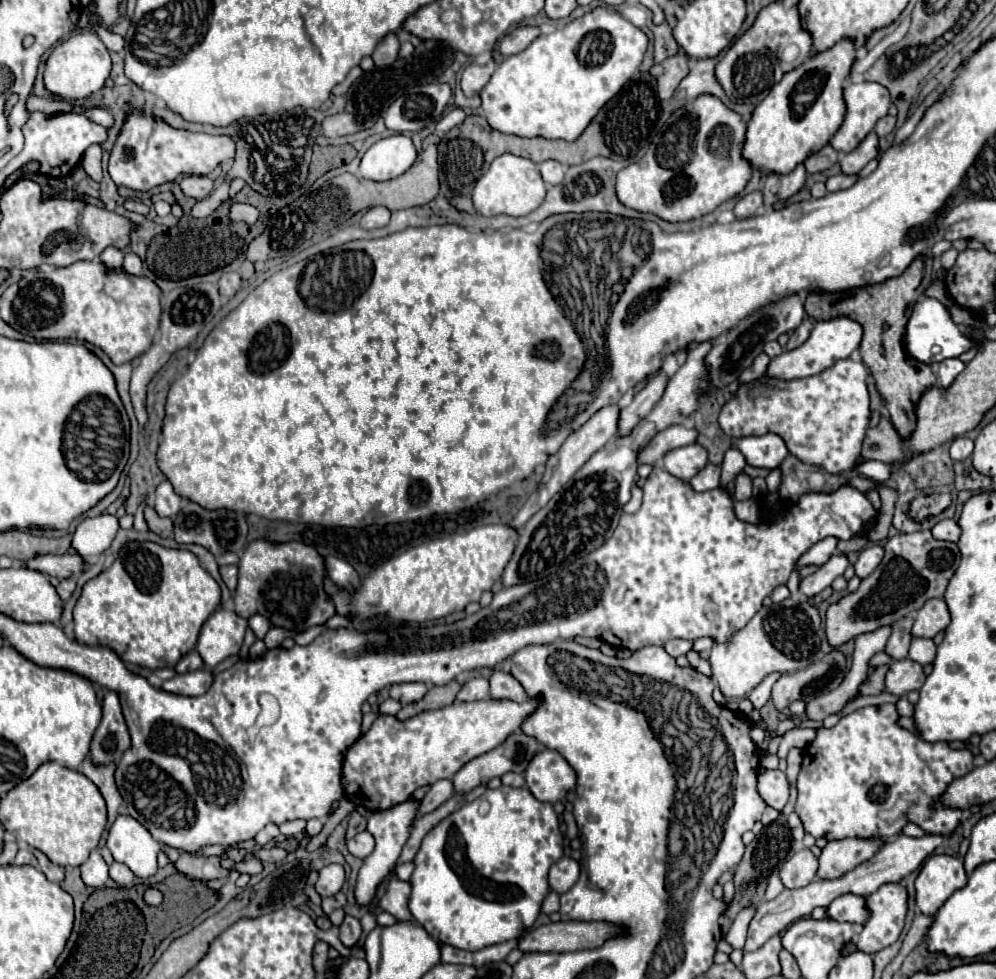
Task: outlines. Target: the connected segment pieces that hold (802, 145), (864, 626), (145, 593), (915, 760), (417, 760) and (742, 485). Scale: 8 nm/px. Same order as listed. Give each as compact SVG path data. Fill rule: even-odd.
M844 39L824 53L812 53L812 57L804 61L798 69L784 75L784 79L776 83L776 87L772 87L768 97L754 109L748 121L746 143L742 149L744 159L748 159L752 167L758 167L762 175L770 175L770 173L782 175L782 173L792 171L796 165L804 163L808 155L814 155L816 151L820 151L824 143L830 143L830 139L834 137L834 133L844 121L846 107L844 107L844 97L842 97L842 85L850 73L852 63L854 63L854 45L852 41Z
M930 531L896 535L888 539L884 549L886 555L880 567L876 567L872 575L862 579L856 591L846 593L840 599L840 603L830 603L826 611L826 637L834 649L856 639L856 635L876 631L876 627L892 627L896 621L924 607L928 599L942 597L954 573L952 553L954 553L954 565L960 563L960 551L956 543L936 541L930 535Z
M126 543L110 569L88 581L74 607L78 643L108 647L124 663L146 669L174 667L196 647L200 627L220 605L220 585L186 549Z
M884 703L884 705L870 705L870 707L864 707L864 709L858 709L850 715L844 715L832 729L826 729L826 727L820 727L816 731L816 739L804 749L804 759L802 759L802 769L798 773L798 799L796 799L796 815L800 817L802 825L804 825L804 831L810 833L812 837L820 839L824 837L826 841L832 841L832 839L848 839L848 837L854 837L854 839L872 839L872 837L880 837L882 843L888 843L888 839L895 835L901 835L903 827L908 822L908 810L912 805L912 802L916 801L916 807L920 807L920 819L926 819L926 825L930 825L930 833L940 833L940 835L952 835L954 829L960 825L960 819L962 819L962 811L960 809L952 809L952 807L944 807L938 799L940 795L944 795L944 791L948 789L948 783L952 783L954 779L960 779L964 777L968 771L972 771L974 767L974 755L968 751L968 749L958 749L954 751L946 741L938 741L938 743L928 743L916 735L912 735L910 731L902 729L898 725L898 719L900 715L896 715L896 707L890 705L890 703ZM928 803L938 803L940 805L940 815L928 815Z
M486 699L486 701L472 701L472 703L462 703L454 701L448 707L434 709L434 711L424 711L412 719L400 721L390 715L380 715L368 733L364 733L356 743L352 743L342 761L342 787L346 797L364 809L370 811L386 811L392 807L392 803L400 803L400 799L408 799L418 787L432 785L438 779L452 779L452 775L470 759L492 751L504 739L522 725L522 721L536 709L538 699L526 699L524 703L514 703L514 701L496 701L496 699Z
M740 473L736 477L736 499L744 501L752 497L752 479L746 473Z

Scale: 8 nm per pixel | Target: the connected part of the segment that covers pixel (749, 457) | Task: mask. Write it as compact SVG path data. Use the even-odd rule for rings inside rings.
M768 433L762 437L734 439L732 447L740 449L744 453L748 465L766 467L766 469L776 469L788 455L788 449L786 449L782 437L778 437L774 433Z

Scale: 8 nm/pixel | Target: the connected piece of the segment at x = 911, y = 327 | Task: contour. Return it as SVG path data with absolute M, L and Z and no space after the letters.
M926 297L924 301L914 305L908 325L906 325L904 341L906 341L908 353L920 363L932 363L932 361L940 363L944 359L954 359L954 357L960 357L962 353L970 351L970 347L972 347L972 341L968 337L964 337L962 329L950 319L950 313L946 311L946 307L940 301L930 299L930 297Z

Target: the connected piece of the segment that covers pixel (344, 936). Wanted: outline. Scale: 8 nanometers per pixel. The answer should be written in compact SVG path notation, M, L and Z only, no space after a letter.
M346 915L344 917L344 923L340 925L340 941L342 941L342 945L344 947L356 945L356 941L360 939L360 935L362 935L360 921L354 919L354 917L350 917L350 915Z

